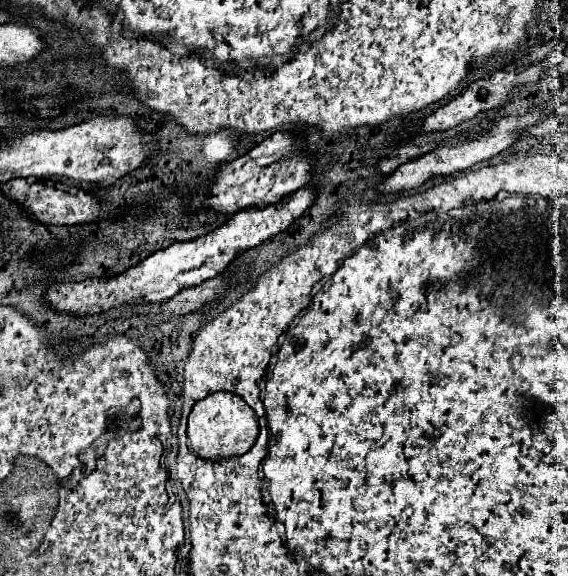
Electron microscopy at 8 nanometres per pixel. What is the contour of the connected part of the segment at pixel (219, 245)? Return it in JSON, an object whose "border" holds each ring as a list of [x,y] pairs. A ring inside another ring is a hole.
{"border":[[[303,187],[291,195],[285,195],[279,203],[273,203],[265,209],[247,209],[235,213],[225,225],[217,227],[215,231],[185,243],[173,243],[167,249],[155,251],[153,255],[145,257],[137,265],[123,271],[119,277],[109,279],[85,279],[81,283],[57,285],[57,289],[49,289],[49,305],[59,309],[59,313],[99,313],[123,303],[151,303],[151,301],[165,301],[177,295],[183,289],[197,287],[207,279],[217,277],[223,269],[237,257],[237,253],[247,251],[251,247],[261,245],[265,239],[277,235],[279,231],[287,229],[297,217],[301,217],[315,201],[315,193],[311,187]]]}

